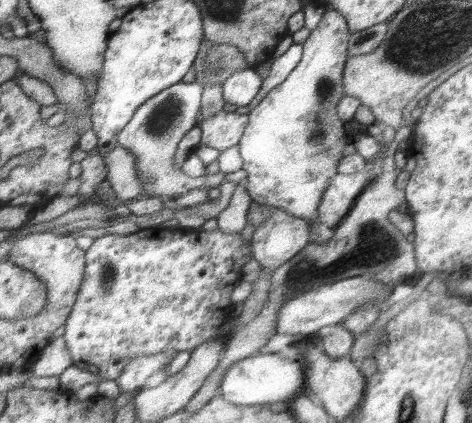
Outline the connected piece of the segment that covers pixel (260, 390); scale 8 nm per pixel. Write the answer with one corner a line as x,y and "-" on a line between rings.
264,354
256,358
244,358
236,362
224,376
224,382
220,386
220,394
232,404
238,406
266,406
268,402
292,402
298,394
302,394
306,386
306,366
302,366
300,360
288,360
278,354

